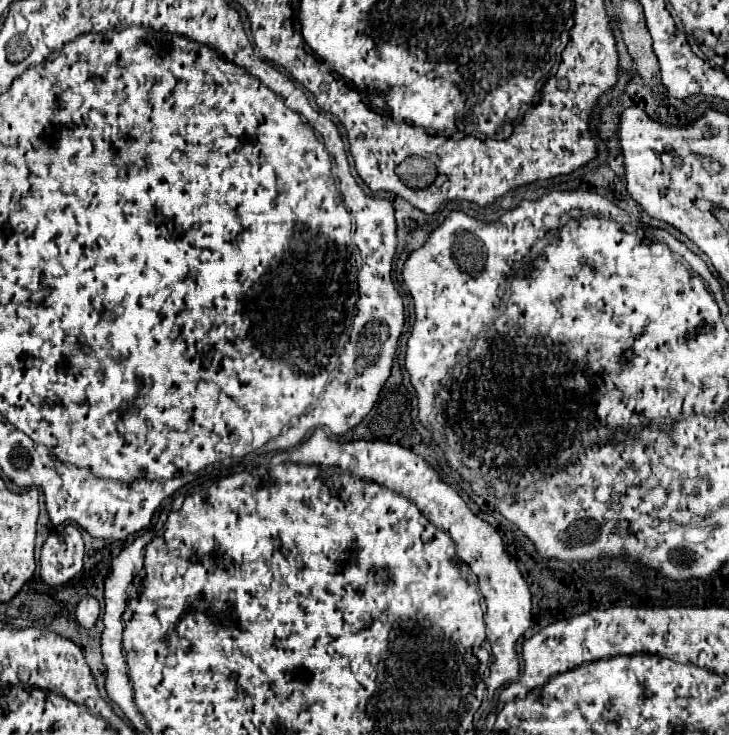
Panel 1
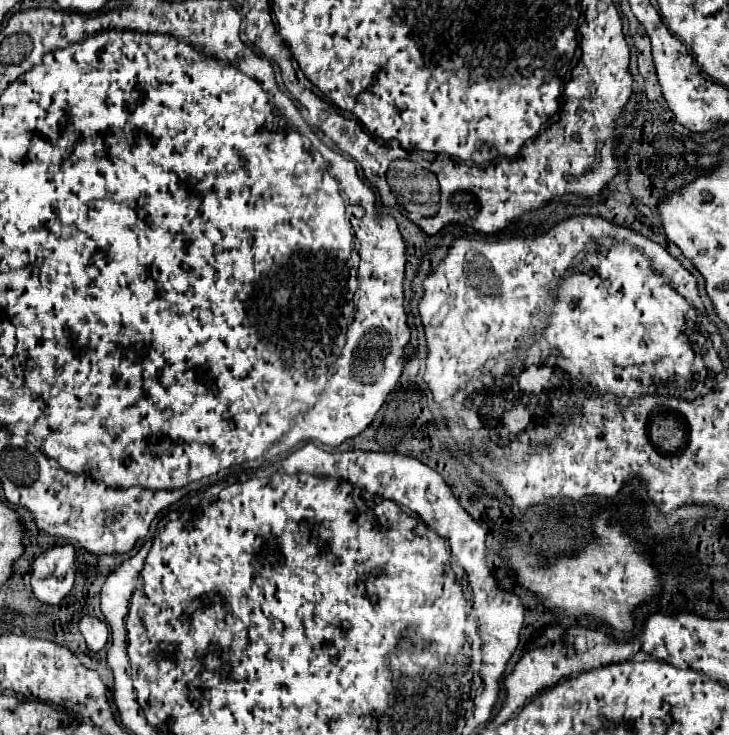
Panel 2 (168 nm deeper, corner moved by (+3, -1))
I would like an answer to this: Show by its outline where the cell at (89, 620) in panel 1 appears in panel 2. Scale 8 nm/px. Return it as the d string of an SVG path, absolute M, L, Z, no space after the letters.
M90 615L82 617L80 619L80 631L82 631L90 651L98 653L98 651L102 651L106 647L106 643L108 643L108 627L100 619L90 617Z

